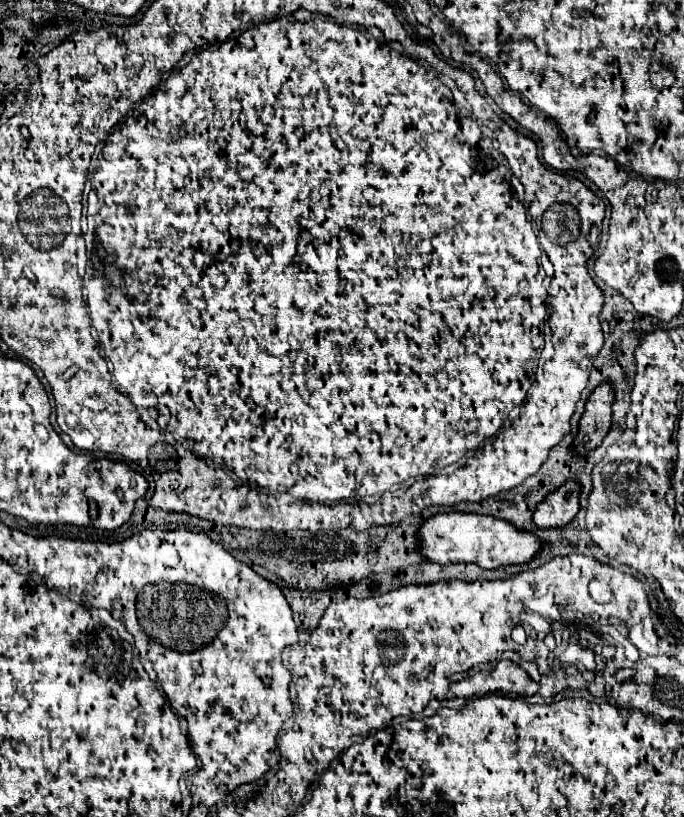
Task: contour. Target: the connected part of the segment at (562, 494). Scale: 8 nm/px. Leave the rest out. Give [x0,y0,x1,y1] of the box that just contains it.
[532,480,580,528]

